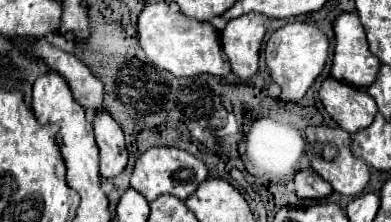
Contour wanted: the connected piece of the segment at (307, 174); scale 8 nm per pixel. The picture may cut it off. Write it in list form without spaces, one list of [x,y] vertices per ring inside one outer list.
[[[300,169],[294,177],[294,183],[296,183],[296,195],[302,199],[322,199],[332,193],[330,183],[324,181],[312,169]]]

